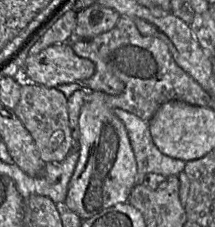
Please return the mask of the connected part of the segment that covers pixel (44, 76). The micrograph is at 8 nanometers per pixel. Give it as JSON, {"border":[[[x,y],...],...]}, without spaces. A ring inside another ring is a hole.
{"border":[[[70,42],[51,45],[29,56],[23,67],[23,81],[45,87],[61,84],[82,84],[95,73],[95,63],[78,56]]]}

